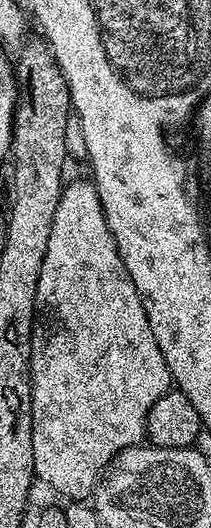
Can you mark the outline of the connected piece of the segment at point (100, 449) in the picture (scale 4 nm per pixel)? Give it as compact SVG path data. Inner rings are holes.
M92 182L73 183L62 190L59 205L55 209L55 221L51 221L51 238L47 240L47 257L43 257L43 269L39 269L39 285L35 297L35 317L31 337L31 449L33 450L33 473L53 491L66 495L69 501L85 501L96 492L103 472L117 458L117 454L128 447L138 446L146 438L148 413L155 401L171 390L169 366L151 333L143 301L119 257L119 249L107 229L107 217L99 201L99 193Z

